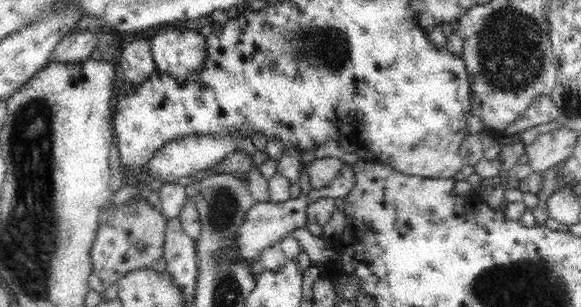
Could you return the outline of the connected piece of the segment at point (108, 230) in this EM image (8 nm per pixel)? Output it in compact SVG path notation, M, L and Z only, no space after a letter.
M143 200L118 206L113 215L99 225L90 257L92 271L102 280L104 288L118 283L131 270L151 267L163 257L166 224L167 219L162 210L156 210Z

